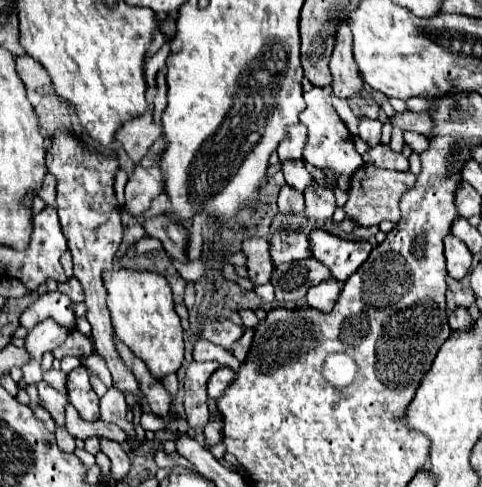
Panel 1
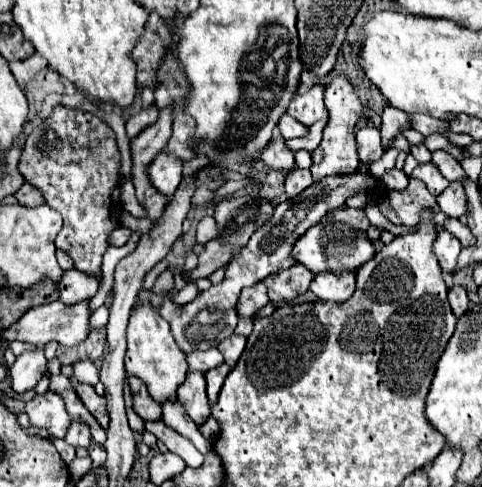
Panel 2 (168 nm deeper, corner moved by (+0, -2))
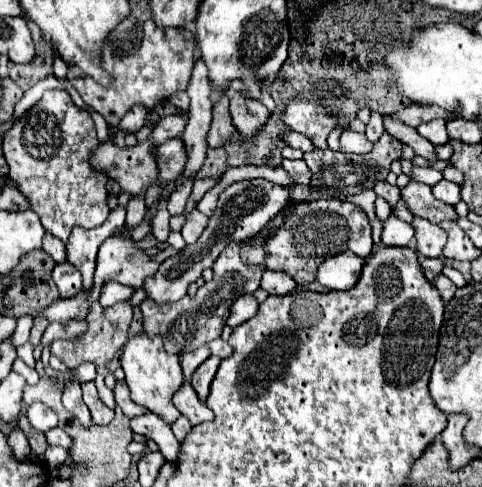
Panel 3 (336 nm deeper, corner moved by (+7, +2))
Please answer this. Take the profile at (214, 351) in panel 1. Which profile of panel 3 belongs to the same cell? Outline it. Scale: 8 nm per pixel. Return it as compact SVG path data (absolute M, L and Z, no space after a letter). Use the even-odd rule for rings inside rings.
M200 347L200 349L192 351L192 353L184 353L184 355L182 355L180 361L182 361L182 369L184 369L186 381L190 381L192 373L194 373L208 357L210 357L210 349L208 349L208 347Z

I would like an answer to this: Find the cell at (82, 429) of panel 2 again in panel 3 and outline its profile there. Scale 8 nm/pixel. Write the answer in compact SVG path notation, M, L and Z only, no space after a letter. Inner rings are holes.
M60 427L50 429L50 431L46 433L46 441L48 441L48 445L60 445L60 447L64 447L64 449L70 445L70 437L68 437Z

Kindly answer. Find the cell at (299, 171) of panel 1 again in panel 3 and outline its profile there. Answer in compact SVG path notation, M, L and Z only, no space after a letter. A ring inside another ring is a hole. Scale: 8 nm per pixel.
M236 93L230 99L230 113L232 113L236 129L244 137L250 137L256 131L260 131L270 115L270 111L260 101L254 101L246 97L244 93Z

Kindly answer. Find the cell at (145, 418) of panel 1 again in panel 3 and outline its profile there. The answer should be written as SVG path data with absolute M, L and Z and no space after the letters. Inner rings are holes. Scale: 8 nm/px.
M144 413L140 417L134 417L134 419L130 419L130 429L134 433L140 433L140 435L156 441L160 447L160 453L166 457L166 461L170 461L170 463L176 461L180 443L176 441L170 425L164 423L160 417L156 417L152 413Z

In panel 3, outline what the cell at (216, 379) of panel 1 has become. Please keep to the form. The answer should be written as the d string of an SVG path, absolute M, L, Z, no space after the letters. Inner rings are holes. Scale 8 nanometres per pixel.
M208 357L208 361L204 361L204 365L200 365L200 369L196 369L196 373L192 375L192 387L198 393L200 401L206 401L218 365L220 365L220 357Z

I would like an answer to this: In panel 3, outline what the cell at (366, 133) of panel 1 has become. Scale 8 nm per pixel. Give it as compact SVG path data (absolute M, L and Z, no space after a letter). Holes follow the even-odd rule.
M346 131L340 137L340 151L344 153L368 153L372 149L372 143L362 135L362 133L354 133L354 131Z

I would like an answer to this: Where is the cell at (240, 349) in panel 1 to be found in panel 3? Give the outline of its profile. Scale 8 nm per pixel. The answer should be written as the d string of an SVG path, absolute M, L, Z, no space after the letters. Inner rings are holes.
M216 339L208 343L208 349L212 351L212 355L218 355L220 359L226 359L228 355L232 355L232 347L224 341L224 339Z

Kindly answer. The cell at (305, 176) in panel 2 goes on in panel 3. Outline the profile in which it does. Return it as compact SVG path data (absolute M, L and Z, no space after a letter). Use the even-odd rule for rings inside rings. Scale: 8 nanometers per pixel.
M284 159L282 161L282 167L290 173L290 177L296 181L296 183L302 183L302 185L310 185L310 169L304 161L290 161L290 159Z

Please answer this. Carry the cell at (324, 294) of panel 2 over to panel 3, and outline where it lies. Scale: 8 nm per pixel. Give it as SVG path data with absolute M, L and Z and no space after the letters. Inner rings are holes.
M344 251L344 253L338 253L334 257L328 257L320 265L316 281L330 291L352 289L360 279L362 267L364 267L362 257L358 257L352 251Z

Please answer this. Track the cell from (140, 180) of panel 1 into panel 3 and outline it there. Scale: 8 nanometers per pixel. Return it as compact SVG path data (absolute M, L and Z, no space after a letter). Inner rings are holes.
M178 137L178 139L168 139L166 143L160 145L160 181L166 183L166 181L174 181L176 177L180 177L184 173L184 167L186 167L186 147L184 147L184 141Z

